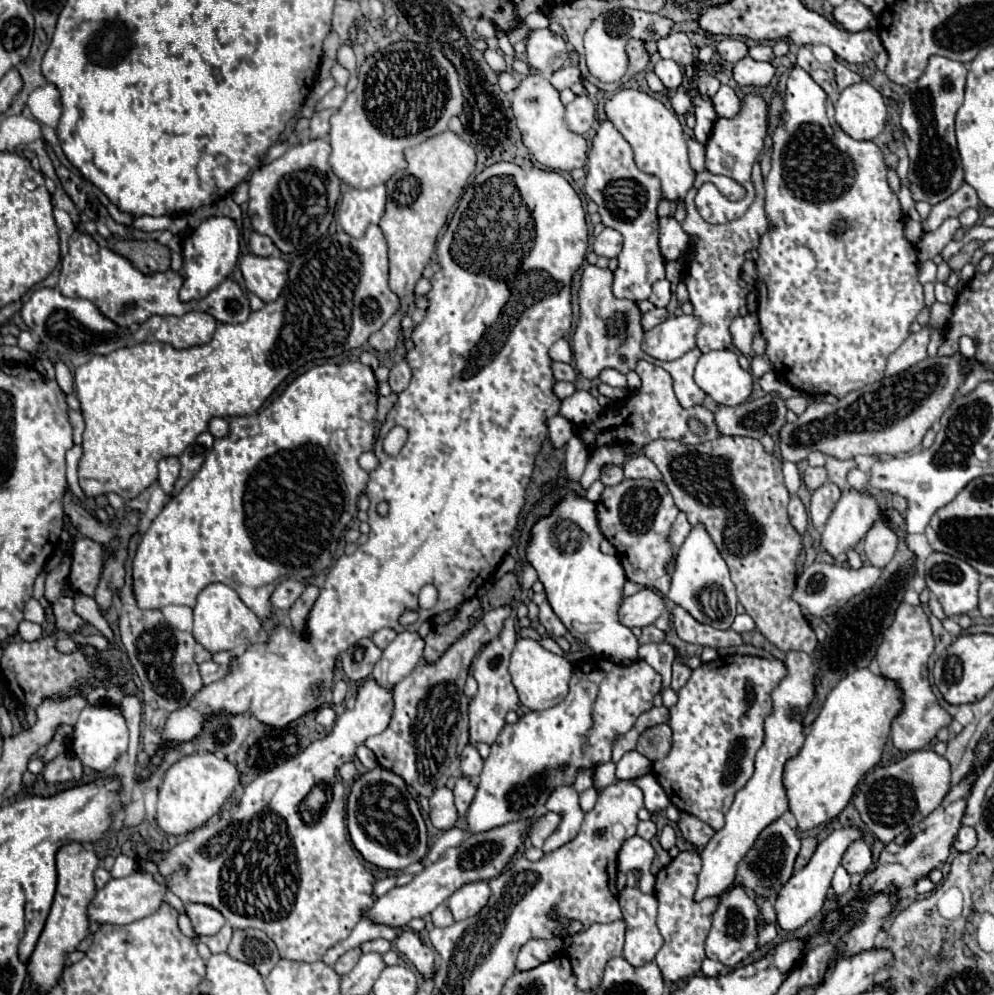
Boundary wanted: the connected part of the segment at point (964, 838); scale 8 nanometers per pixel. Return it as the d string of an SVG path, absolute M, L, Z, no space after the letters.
M963 826L963 828L959 830L959 834L957 834L957 838L955 838L953 848L955 848L957 852L971 852L971 850L975 848L975 844L977 844L977 834L975 834L975 830L969 828L969 826Z

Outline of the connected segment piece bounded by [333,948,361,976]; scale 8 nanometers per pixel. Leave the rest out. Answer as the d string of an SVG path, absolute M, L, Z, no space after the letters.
M355 948L355 950L349 950L347 954L343 954L343 956L341 956L341 958L335 962L333 970L335 970L339 976L343 976L343 974L349 974L349 972L351 972L351 968L357 964L359 956L361 956L359 948Z

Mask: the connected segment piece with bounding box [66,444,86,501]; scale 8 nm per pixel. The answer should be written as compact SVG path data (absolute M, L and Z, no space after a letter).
M74 445L66 454L66 478L69 490L80 500L84 501L86 496L78 481L78 462L82 457L83 450L80 445Z

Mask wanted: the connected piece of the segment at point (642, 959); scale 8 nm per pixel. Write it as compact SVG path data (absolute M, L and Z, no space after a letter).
M625 886L619 894L619 904L627 924L623 958L631 966L643 966L651 962L663 946L663 936L655 924L657 898L643 894L639 888Z

